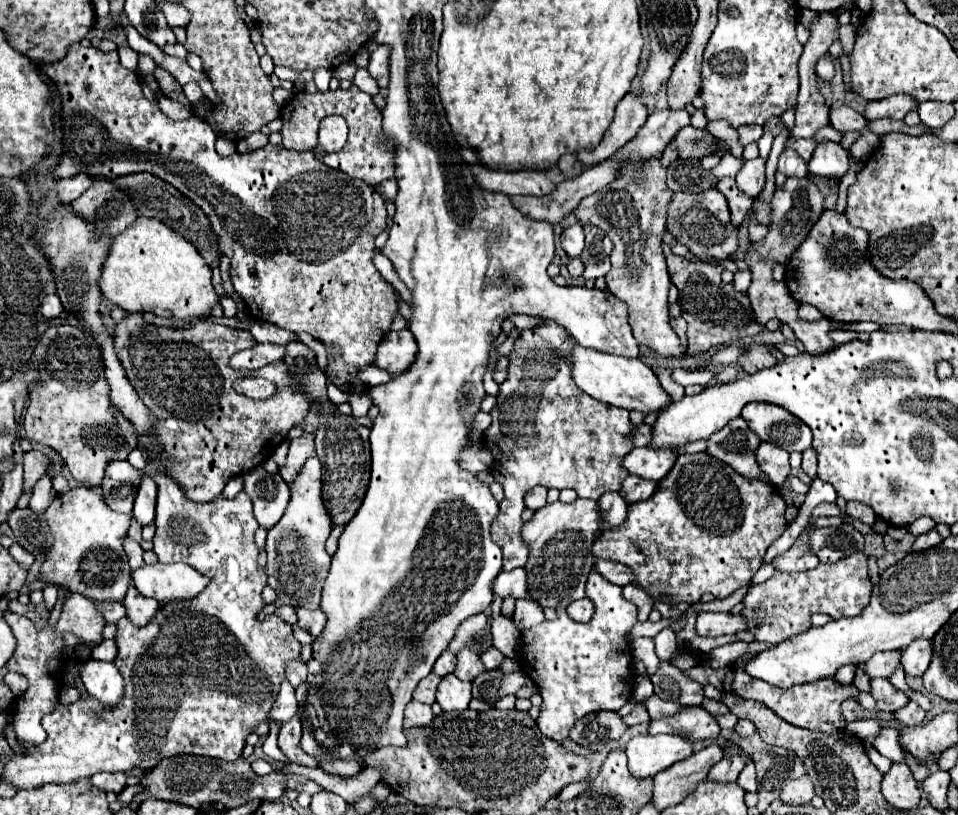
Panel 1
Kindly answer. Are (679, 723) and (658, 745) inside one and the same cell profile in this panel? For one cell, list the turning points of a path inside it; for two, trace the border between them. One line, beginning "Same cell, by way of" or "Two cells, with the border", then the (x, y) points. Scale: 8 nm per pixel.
Two cells, with the border (649, 733), (652, 736), (657, 736), (660, 734), (675, 734), (676, 736), (687, 738), (688, 740), (691, 740), (695, 743)

